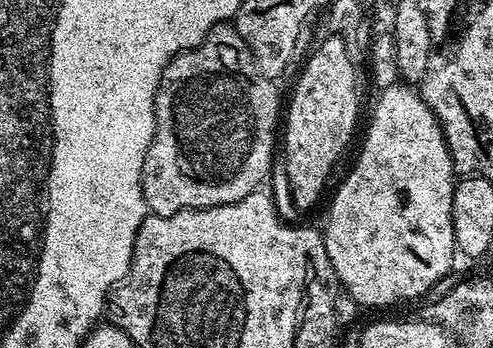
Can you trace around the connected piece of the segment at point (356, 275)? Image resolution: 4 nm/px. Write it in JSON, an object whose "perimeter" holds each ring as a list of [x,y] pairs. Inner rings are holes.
{"perimeter":[[[397,82],[389,89],[383,91],[378,97],[378,105],[374,108],[374,117],[366,128],[366,141],[362,144],[362,153],[354,164],[354,169],[346,176],[346,181],[338,188],[334,201],[330,204],[330,217],[326,220],[324,235],[328,258],[334,267],[334,275],[345,295],[351,296],[359,306],[366,304],[370,308],[382,308],[385,304],[394,304],[397,300],[410,300],[413,296],[422,296],[437,280],[442,280],[450,272],[450,263],[456,257],[456,245],[454,243],[454,227],[452,226],[452,198],[454,197],[454,185],[456,173],[454,163],[450,157],[450,151],[446,140],[442,137],[442,128],[434,116],[433,110],[421,98],[417,91],[414,92],[409,83]]]}

